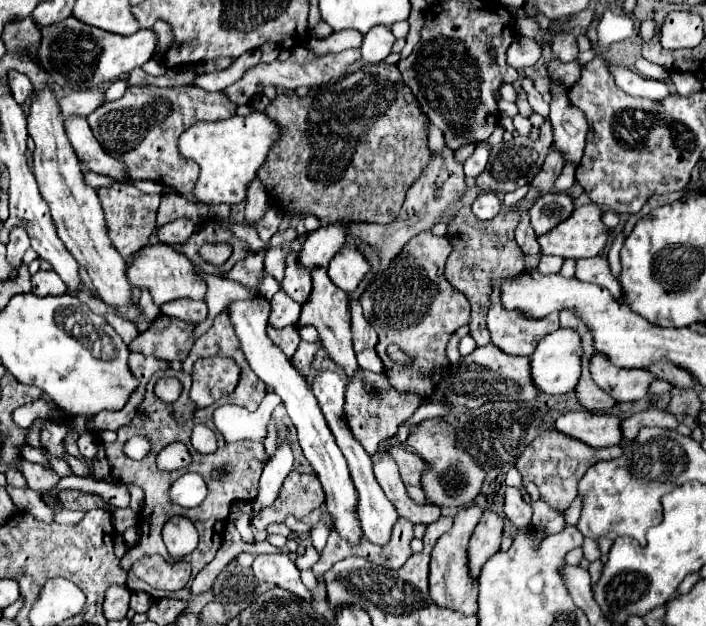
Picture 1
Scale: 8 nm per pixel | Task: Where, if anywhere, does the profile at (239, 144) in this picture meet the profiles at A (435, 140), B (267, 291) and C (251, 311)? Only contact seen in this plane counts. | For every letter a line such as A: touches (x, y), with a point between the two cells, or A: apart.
A: apart
B: apart
C: apart

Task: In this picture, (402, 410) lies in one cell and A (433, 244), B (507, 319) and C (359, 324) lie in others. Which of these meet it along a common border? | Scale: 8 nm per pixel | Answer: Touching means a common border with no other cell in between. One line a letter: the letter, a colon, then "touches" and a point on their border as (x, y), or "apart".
A: touches (401, 390)
B: apart
C: apart

